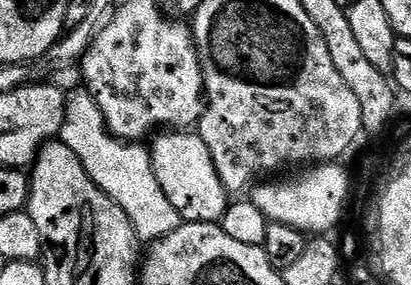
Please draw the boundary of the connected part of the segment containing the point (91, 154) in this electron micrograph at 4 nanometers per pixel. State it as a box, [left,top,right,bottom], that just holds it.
[59,87,182,242]

